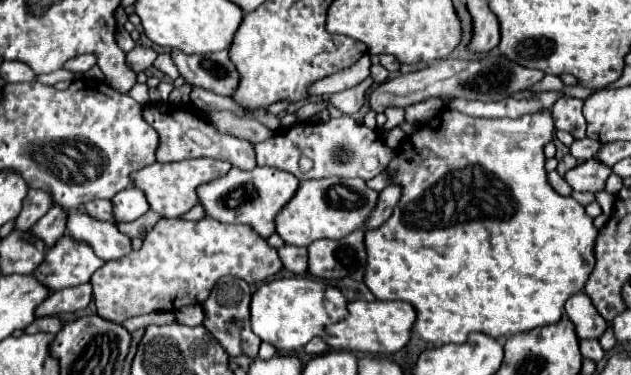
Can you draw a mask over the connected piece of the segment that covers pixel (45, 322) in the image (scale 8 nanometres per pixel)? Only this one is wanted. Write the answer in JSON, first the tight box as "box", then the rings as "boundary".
{"box":[25,318,63,334],"boundary":[[[37,318],[33,324],[29,324],[29,328],[25,330],[27,334],[35,334],[35,332],[53,332],[57,334],[61,330],[63,322],[59,318]]]}

